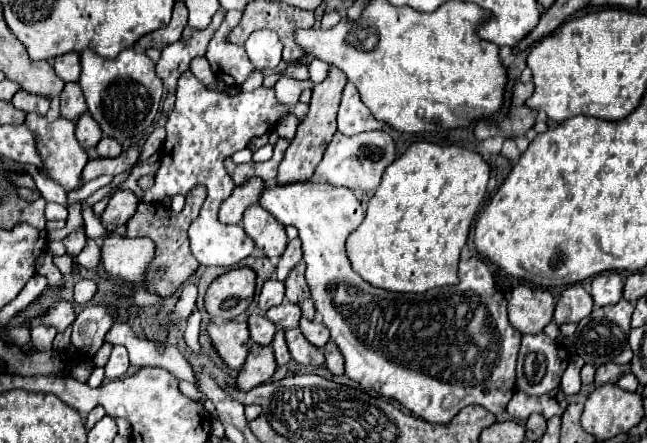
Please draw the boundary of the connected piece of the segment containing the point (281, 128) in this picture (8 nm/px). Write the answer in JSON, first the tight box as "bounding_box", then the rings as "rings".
{"bounding_box":[276,112,300,141],"rings":[[[288,112],[284,117],[282,117],[282,121],[276,125],[276,131],[278,131],[278,135],[280,135],[282,139],[292,141],[292,137],[294,137],[294,133],[296,133],[298,123],[300,123],[300,121],[292,115],[292,112]]]}

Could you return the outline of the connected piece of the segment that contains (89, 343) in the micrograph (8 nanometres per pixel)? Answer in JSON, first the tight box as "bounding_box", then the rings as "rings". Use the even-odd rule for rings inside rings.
{"bounding_box":[72,307,112,357],"rings":[[[84,307],[72,325],[72,343],[80,353],[94,357],[112,325],[112,315],[104,307]]]}

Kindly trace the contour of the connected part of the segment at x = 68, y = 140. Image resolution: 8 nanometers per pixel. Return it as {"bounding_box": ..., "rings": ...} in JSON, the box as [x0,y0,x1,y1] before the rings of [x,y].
{"bounding_box":[26,113,88,191],"rings":[[[28,113],[26,127],[34,129],[34,133],[36,133],[36,147],[38,147],[42,161],[44,161],[44,173],[50,179],[54,179],[56,183],[60,183],[66,191],[78,189],[80,175],[82,175],[82,169],[88,161],[88,155],[74,137],[74,123],[68,119],[62,119],[62,117],[58,117],[56,121],[48,121],[46,117],[42,117],[38,113]]]}

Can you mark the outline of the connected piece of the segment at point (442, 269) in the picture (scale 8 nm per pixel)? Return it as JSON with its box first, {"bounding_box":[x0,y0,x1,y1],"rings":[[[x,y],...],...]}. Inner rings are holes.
{"bounding_box":[348,143,488,293],"rings":[[[412,143],[402,157],[386,167],[380,187],[368,201],[362,225],[348,237],[348,259],[354,271],[370,285],[398,293],[424,293],[434,287],[458,283],[460,251],[468,241],[476,209],[484,201],[488,177],[488,163],[474,151],[456,145]]]}

